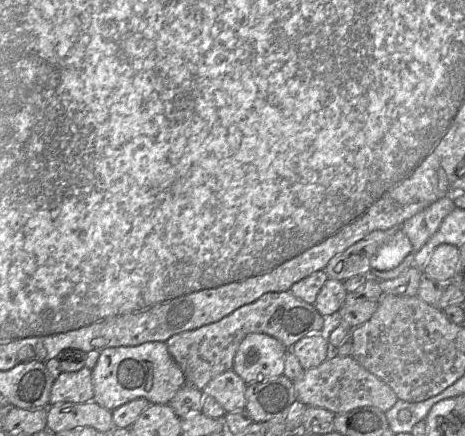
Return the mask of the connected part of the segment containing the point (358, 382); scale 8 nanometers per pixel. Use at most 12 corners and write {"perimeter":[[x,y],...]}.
{"perimeter":[[351,356],[328,359],[293,383],[296,400],[335,414],[385,413],[398,400]]}

